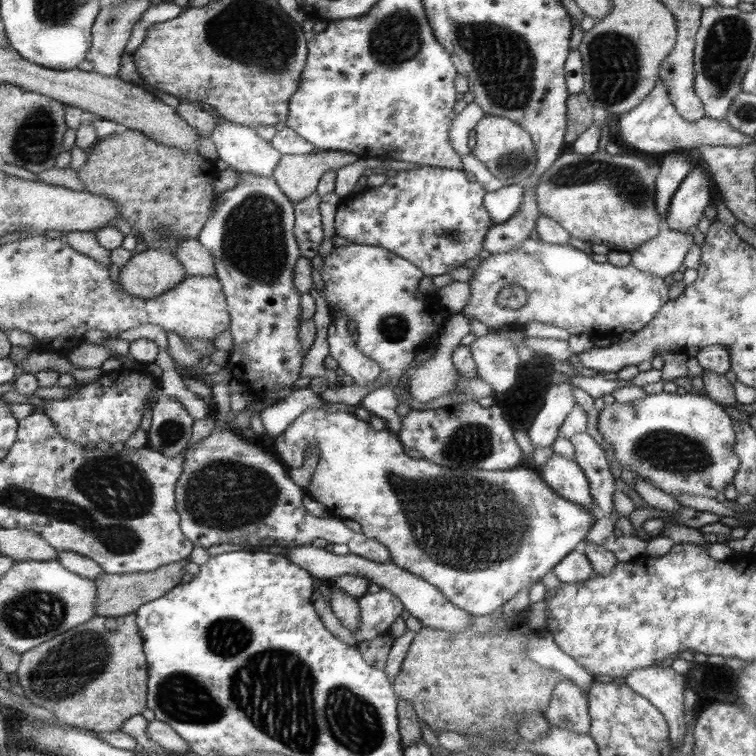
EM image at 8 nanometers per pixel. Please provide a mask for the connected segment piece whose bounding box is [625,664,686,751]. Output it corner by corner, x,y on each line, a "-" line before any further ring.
651,666
632,670
625,677
625,684
646,698
663,714
669,727
669,739
673,750
681,748
686,730
682,709
684,701
683,675
671,667

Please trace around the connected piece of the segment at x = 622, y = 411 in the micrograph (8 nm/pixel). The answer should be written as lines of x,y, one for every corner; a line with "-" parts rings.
665,391
657,394
647,393
642,399
633,402
621,404
614,401
603,405
594,422
598,435
613,450
613,458
620,469
627,468
635,477
649,481
649,485
671,497
687,494
711,499
715,499
717,493
722,493
723,486
732,483
739,468
739,457
734,451
733,425
732,419
714,399
699,393
677,394

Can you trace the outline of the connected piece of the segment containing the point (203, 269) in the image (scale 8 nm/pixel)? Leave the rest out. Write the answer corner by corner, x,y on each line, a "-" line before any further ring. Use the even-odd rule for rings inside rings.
197,239
178,242
174,255
183,266
186,275
213,276
215,268
211,255
201,246

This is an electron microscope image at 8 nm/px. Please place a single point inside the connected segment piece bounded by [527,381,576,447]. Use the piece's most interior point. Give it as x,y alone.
558,400

